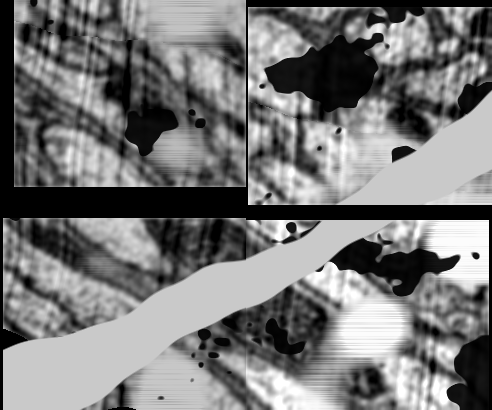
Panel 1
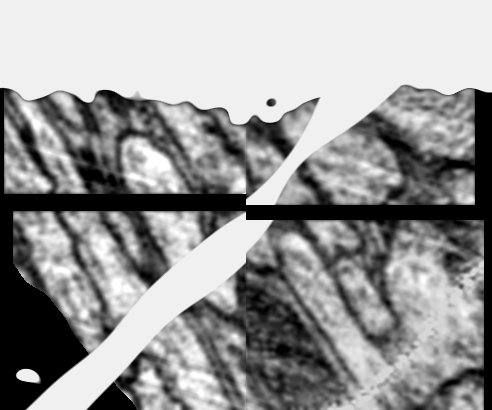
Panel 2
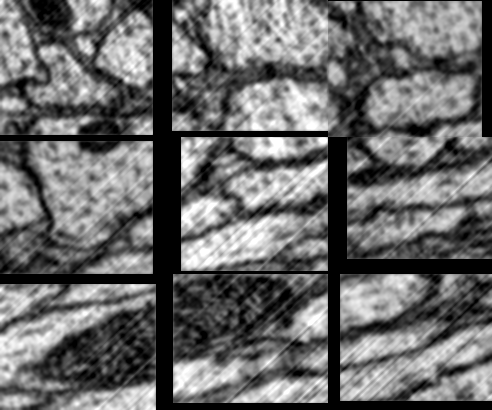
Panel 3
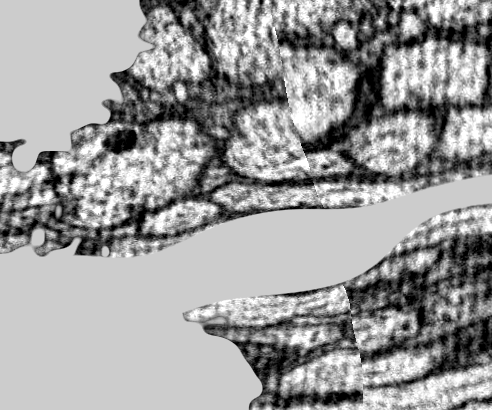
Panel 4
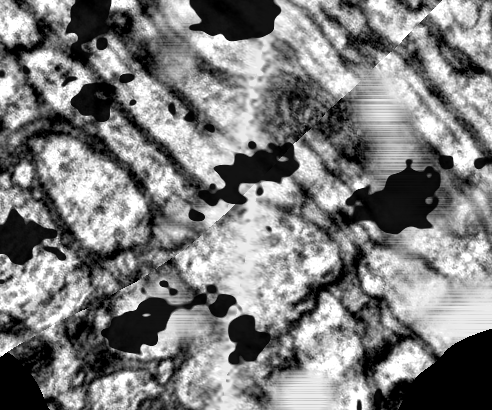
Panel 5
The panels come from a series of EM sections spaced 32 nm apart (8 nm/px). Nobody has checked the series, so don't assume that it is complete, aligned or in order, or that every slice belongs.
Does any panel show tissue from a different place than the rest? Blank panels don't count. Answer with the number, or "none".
none

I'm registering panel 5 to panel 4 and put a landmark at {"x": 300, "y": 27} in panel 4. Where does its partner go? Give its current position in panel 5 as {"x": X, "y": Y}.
{"x": 42, "y": 215}

